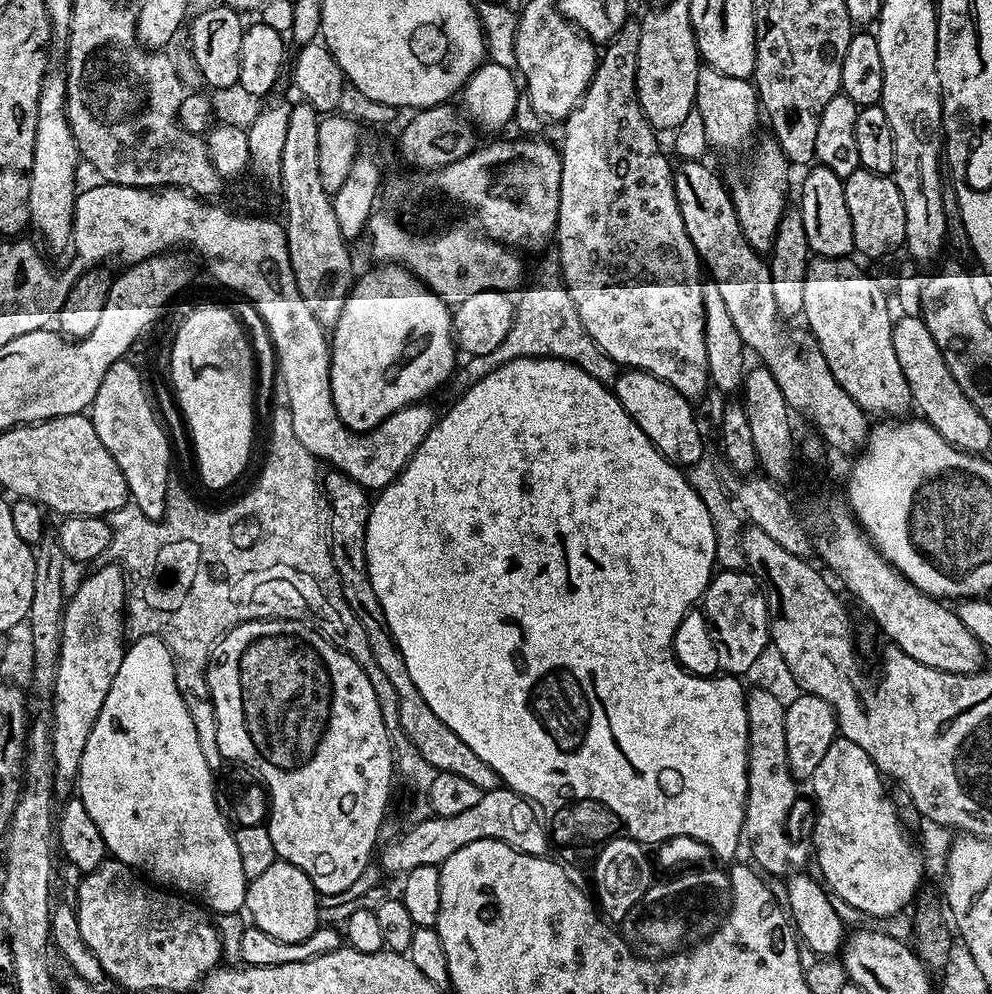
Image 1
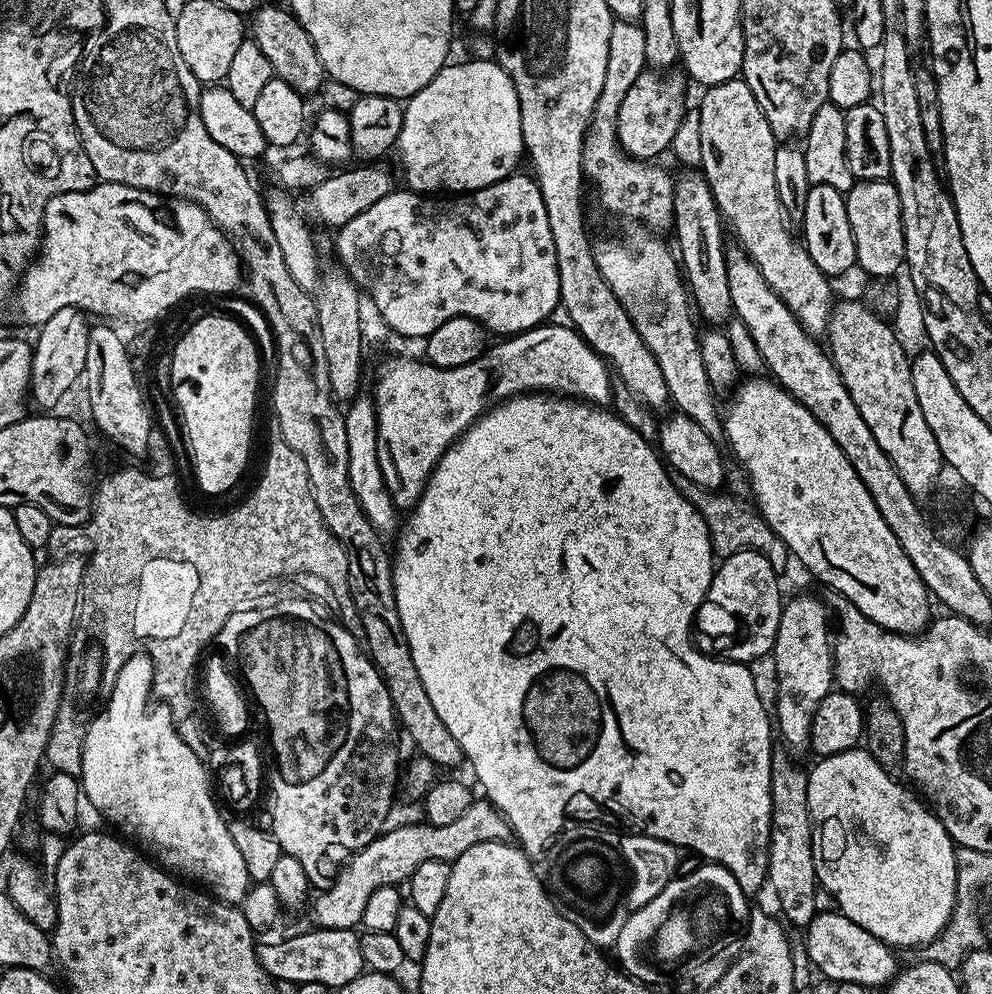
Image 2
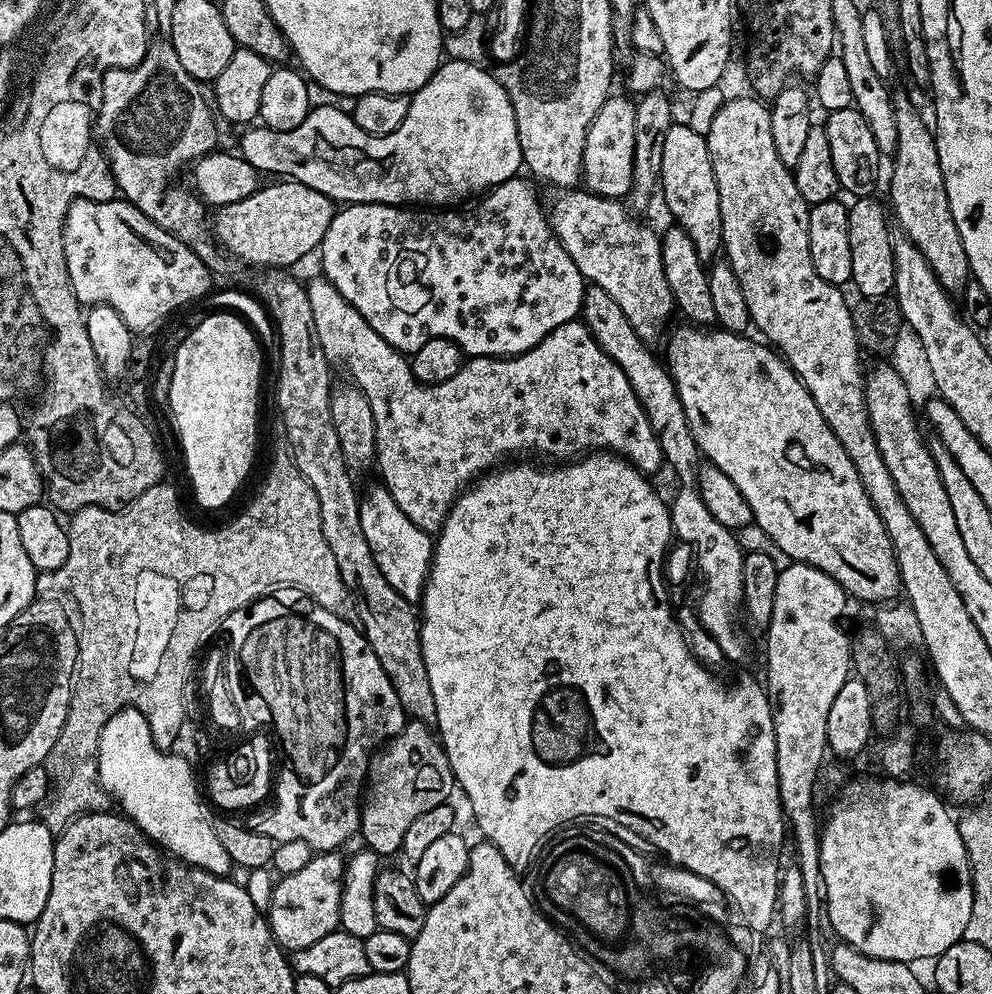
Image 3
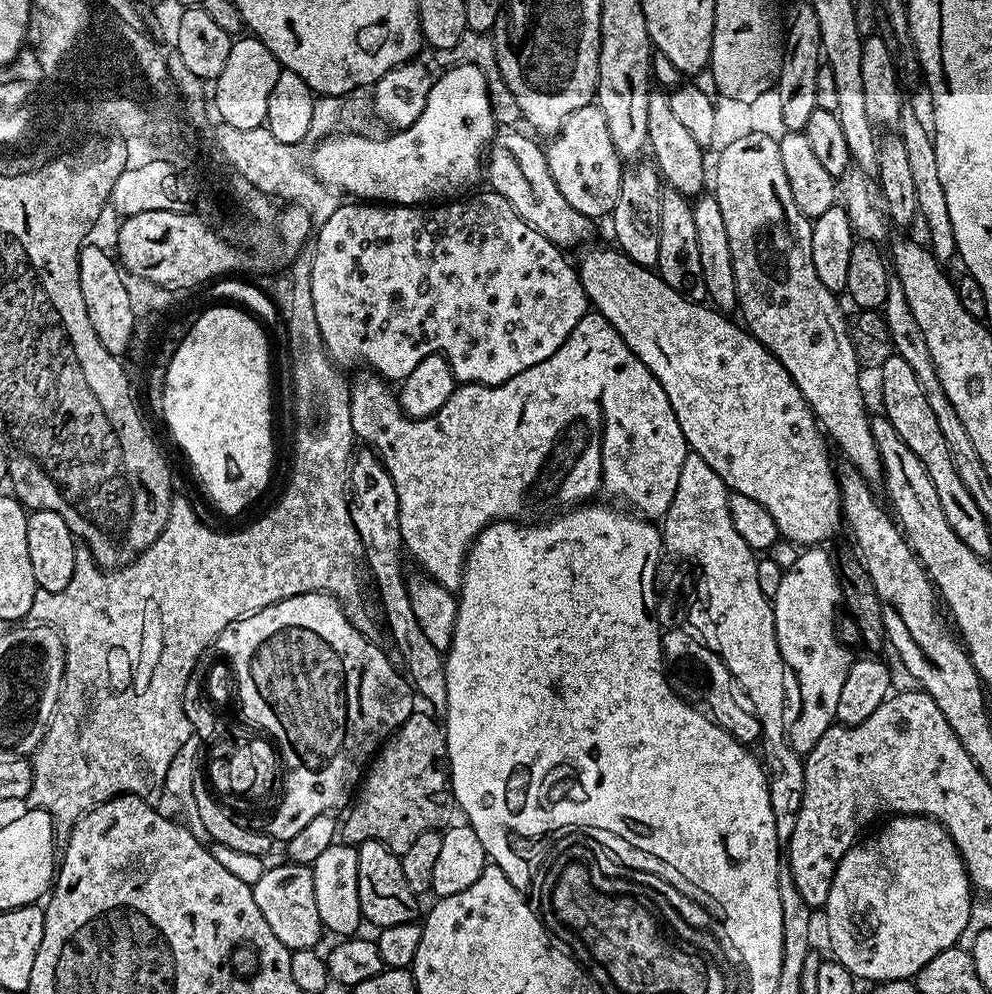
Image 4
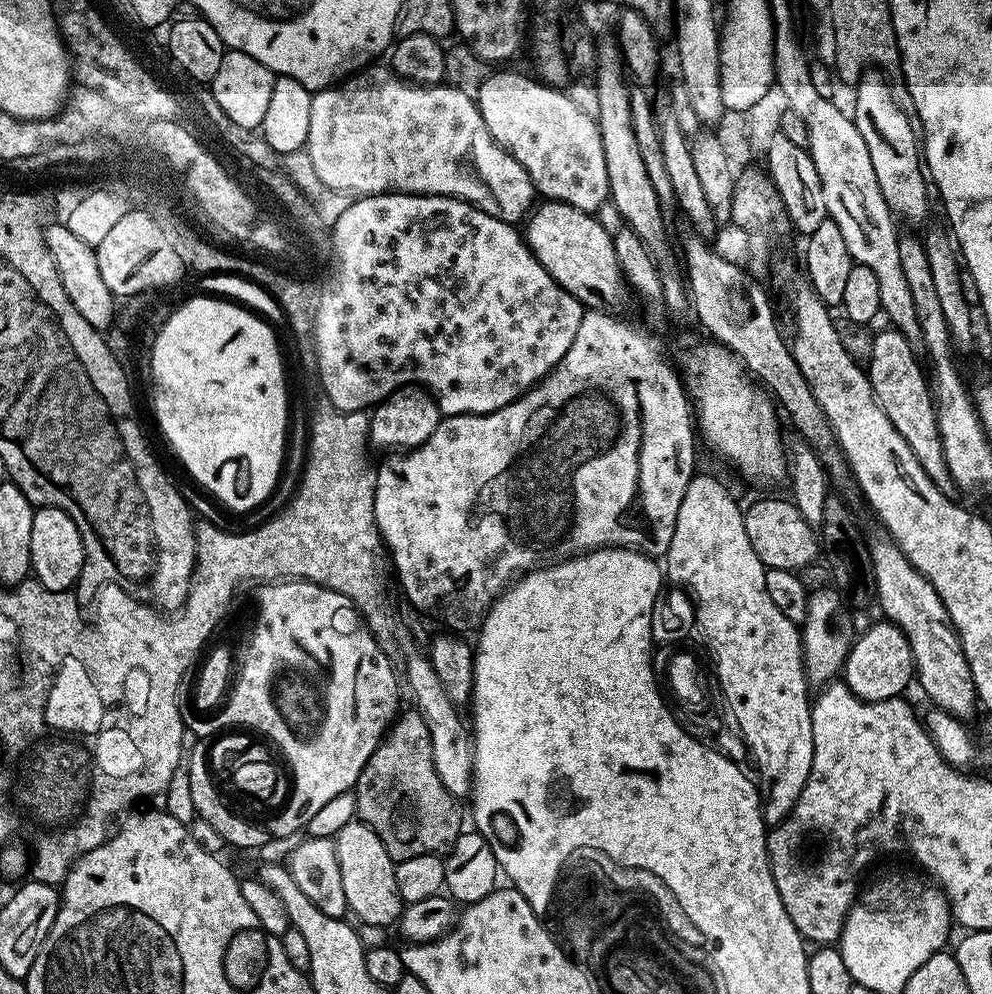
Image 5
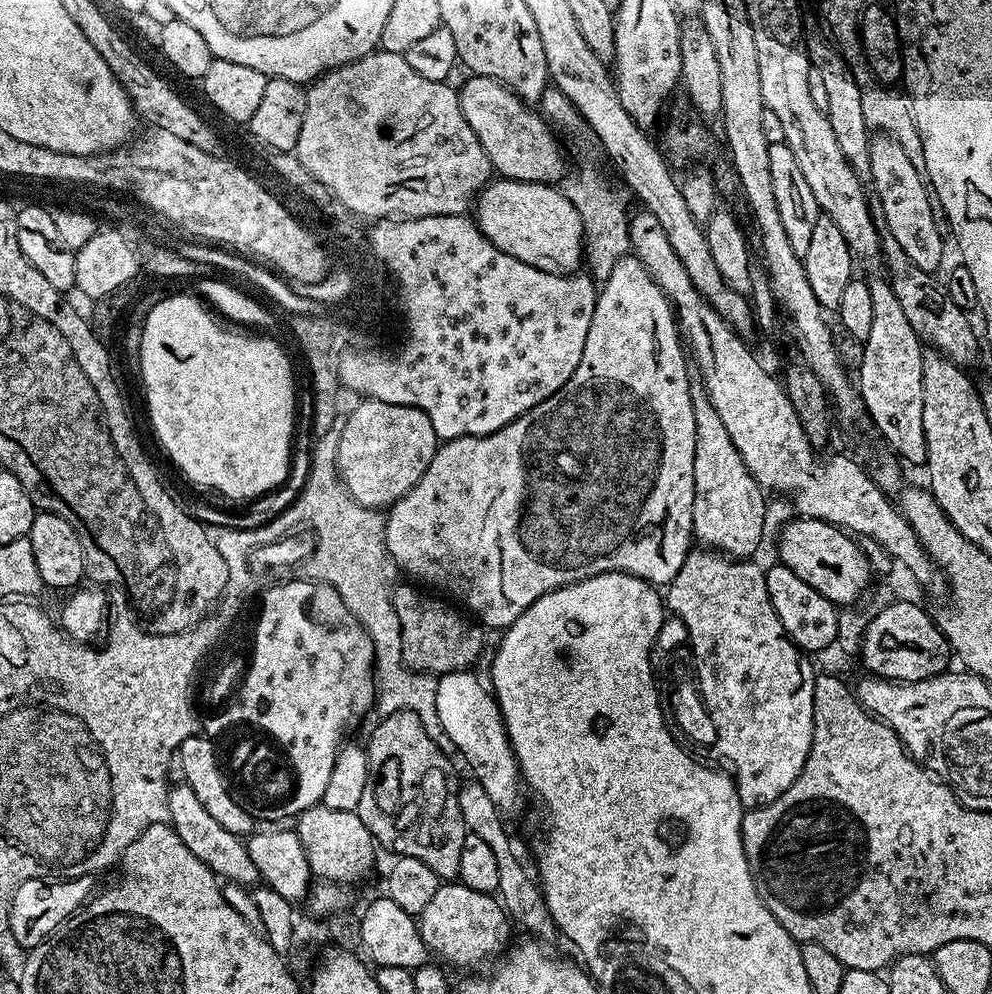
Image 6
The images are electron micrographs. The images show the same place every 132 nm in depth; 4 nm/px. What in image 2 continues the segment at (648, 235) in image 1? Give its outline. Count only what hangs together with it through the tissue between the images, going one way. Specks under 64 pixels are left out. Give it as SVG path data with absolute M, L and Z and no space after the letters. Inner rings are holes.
M616 20L610 30L610 55L606 58L606 79L602 82L602 94L594 106L588 133L584 135L584 174L596 187L600 204L616 216L639 222L645 229L656 234L673 227L674 180L664 172L612 172L612 144L614 148L614 125L618 110L626 98L626 90L634 86L634 78L646 70L644 62L644 31L639 23Z

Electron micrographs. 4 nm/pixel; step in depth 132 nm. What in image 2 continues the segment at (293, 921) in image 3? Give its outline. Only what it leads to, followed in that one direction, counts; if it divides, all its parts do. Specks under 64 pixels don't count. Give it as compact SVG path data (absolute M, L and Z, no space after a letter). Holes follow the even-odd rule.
M486 798L473 799L470 806L466 806L466 811L455 821L448 823L447 826L434 826L427 822L402 826L398 830L385 830L379 836L374 838L364 848L359 848L357 852L351 853L347 857L348 865L337 871L336 879L333 880L329 888L323 889L316 901L313 899L312 916L316 919L315 923L322 928L351 928L355 929L363 921L364 911L366 910L366 901L370 894L374 894L376 888L390 886L391 884L400 886L408 881L422 866L422 862L431 860L447 860L449 862L457 860L470 846L478 846L482 842L494 842L495 840L507 841L512 836L512 827L506 822L506 818L497 808Z

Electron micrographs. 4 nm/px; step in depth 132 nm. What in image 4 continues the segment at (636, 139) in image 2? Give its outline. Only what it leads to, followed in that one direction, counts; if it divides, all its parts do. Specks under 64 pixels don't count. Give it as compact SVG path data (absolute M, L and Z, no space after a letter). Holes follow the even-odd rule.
M593 102L574 110L566 118L559 132L547 141L546 155L550 174L557 183L570 206L579 214L591 218L607 217L618 202L618 190L624 177L622 157L614 150L610 142L610 129L606 126L606 114L602 114L600 105Z

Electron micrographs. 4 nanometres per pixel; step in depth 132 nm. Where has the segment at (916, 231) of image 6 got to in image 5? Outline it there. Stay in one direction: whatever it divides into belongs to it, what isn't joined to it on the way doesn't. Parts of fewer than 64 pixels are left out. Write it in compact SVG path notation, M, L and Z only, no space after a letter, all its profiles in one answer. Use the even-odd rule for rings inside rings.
M879 70L865 71L863 78L861 78L854 86L854 92L856 92L856 101L853 102L852 108L850 107L850 115L852 121L858 126L858 134L862 134L862 139L866 141L866 150L870 153L870 163L873 164L874 174L878 178L878 190L882 190L882 198L886 198L886 206L890 211L892 211L893 217L899 218L901 221L904 219L908 224L922 223L928 216L928 188L930 192L930 184L926 179L925 169L922 167L922 148L918 143L917 129L910 126L910 122L906 118L906 114L902 114L898 102L894 102L894 94L890 90L890 86L888 85L887 80L885 80L883 72Z

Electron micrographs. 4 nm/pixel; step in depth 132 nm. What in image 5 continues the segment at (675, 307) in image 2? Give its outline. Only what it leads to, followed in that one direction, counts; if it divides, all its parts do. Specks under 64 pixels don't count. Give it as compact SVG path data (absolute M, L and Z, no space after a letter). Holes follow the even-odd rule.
M380 66L361 68L359 72L341 80L340 83L332 85L330 88L319 89L313 95L312 105L310 106L310 134L308 135L306 151L310 156L318 178L326 186L332 187L336 191L351 193L356 198L378 196L382 192L418 190L421 196L455 196L457 200L467 200L470 204L486 206L486 211L491 216L497 216L500 220L509 222L523 221L526 213L529 213L533 207L534 198L536 199L536 191L532 179L530 174L526 174L524 168L513 161L512 156L505 148L499 148L494 142L490 130L486 130L486 122L482 122L480 107L476 105L475 99L449 86L425 86L398 79L391 67L376 67Z

